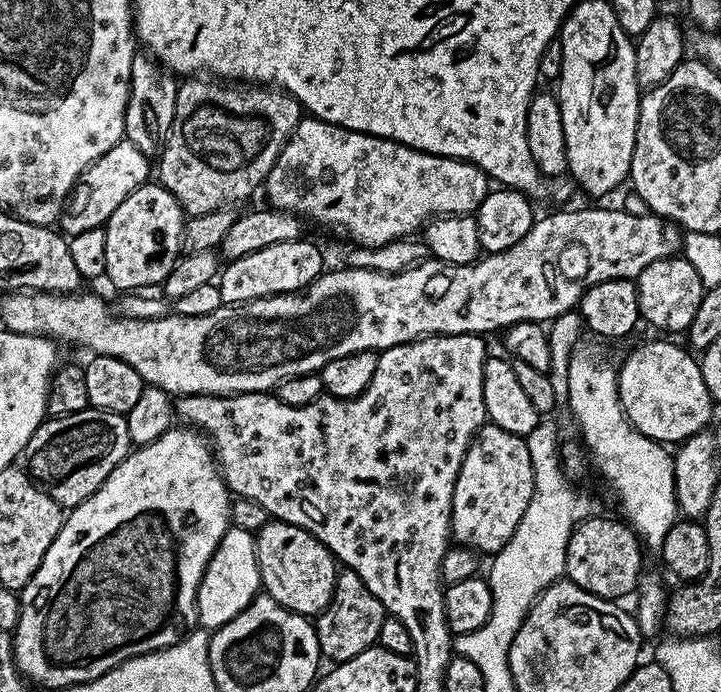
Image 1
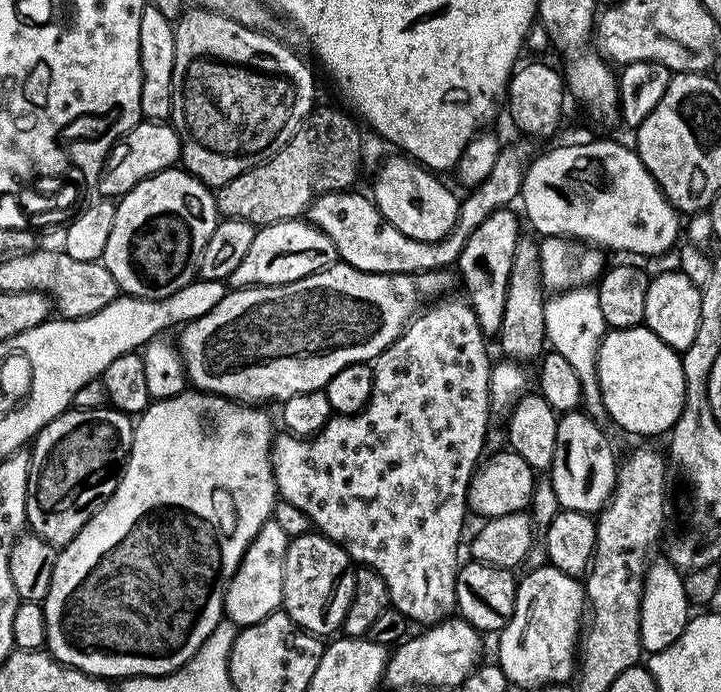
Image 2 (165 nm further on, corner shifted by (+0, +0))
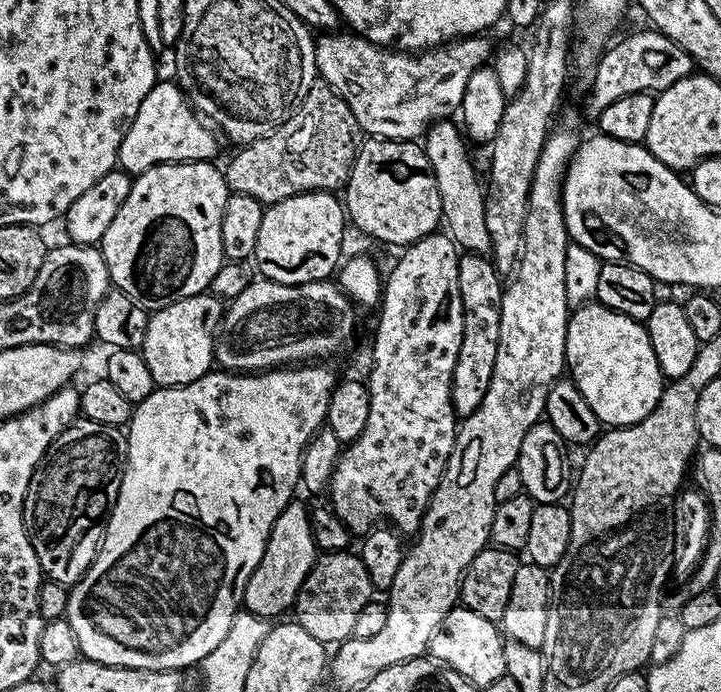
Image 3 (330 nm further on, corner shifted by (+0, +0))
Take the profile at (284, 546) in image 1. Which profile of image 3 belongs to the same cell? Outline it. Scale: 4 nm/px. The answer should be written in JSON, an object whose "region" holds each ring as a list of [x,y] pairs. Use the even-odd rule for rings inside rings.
{"region":[[[355,551],[326,552],[313,564],[310,574],[306,574],[306,582],[298,590],[294,620],[306,634],[314,634],[326,646],[336,646],[351,637],[358,613],[373,596],[370,574],[366,574],[366,566],[362,566]]]}

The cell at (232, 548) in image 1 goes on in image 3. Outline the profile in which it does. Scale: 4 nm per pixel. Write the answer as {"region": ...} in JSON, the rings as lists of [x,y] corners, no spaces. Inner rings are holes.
{"region":[[[299,502],[288,504],[278,514],[274,526],[268,535],[266,550],[250,578],[246,582],[246,590],[242,601],[247,611],[255,616],[280,618],[284,611],[291,609],[296,603],[296,595],[306,582],[306,574],[310,574],[313,564],[318,559],[318,549],[308,521],[309,509],[303,508]]]}

